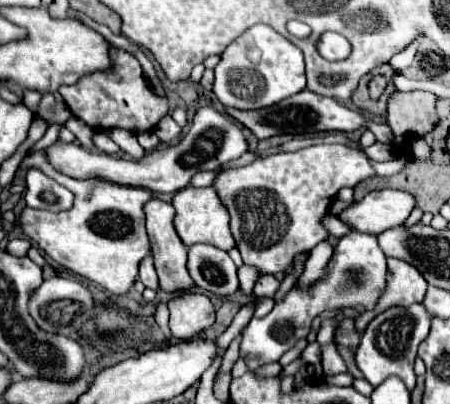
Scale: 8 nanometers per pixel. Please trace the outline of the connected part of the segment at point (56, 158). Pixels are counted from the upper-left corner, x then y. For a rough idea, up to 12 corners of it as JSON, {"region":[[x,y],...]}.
{"region":[[212,106],[178,144],[124,160],[76,144],[46,148],[72,178],[174,194],[244,152],[244,126]]}

